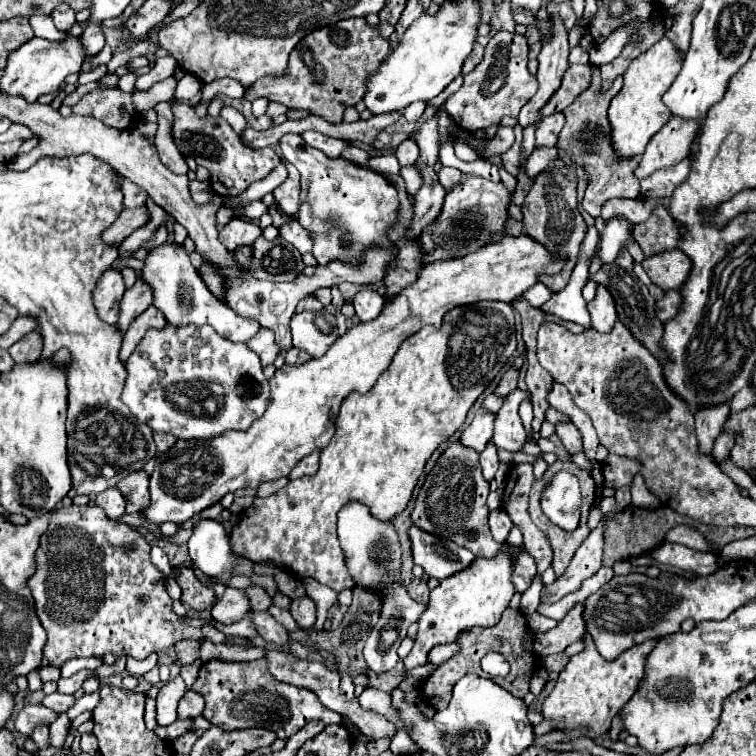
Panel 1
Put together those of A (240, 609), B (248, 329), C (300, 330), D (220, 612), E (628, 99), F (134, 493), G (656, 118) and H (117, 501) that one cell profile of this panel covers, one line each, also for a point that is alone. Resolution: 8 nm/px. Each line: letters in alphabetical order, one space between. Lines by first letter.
A D
B
C
E G
F
H

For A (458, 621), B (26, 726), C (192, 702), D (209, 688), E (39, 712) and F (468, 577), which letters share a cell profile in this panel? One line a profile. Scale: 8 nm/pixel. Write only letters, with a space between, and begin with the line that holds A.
A F
B E
C
D

